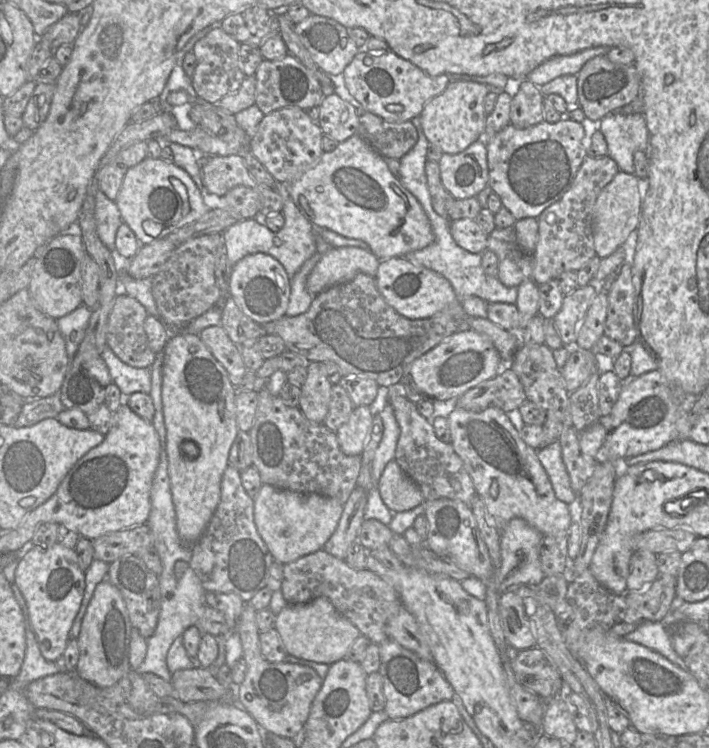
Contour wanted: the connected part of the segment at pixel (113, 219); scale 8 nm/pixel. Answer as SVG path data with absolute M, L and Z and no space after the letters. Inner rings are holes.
M96 182L95 187L95 210L94 210L94 217L96 222L96 229L98 237L100 238L101 242L110 250L116 250L116 234L117 230L120 225L123 223L120 211L115 204L114 201L110 200L98 187Z

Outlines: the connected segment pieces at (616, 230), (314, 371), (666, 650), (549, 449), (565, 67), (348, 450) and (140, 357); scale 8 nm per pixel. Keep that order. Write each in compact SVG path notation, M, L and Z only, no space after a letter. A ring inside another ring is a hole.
M619 171L599 194L592 212L592 231L596 256L606 258L623 246L630 233L637 229L641 214L640 179L635 174Z
M310 362L307 378L301 386L299 409L310 421L323 424L331 400L332 383L325 374L323 362Z
M642 621L639 626L623 637L625 640L643 645L667 658L673 664L687 669L684 659L673 649L670 628L663 621Z
M558 440L537 450L538 459L546 471L553 491L558 500L570 504L579 498L572 489L570 478L562 459L562 450Z
M598 46L570 55L553 56L532 70L525 79L540 87L563 75L577 75L588 60L606 55L611 48Z
M372 406L355 407L349 420L335 433L342 452L347 456L361 455L371 431L373 416L377 411Z
M117 295L107 323L107 345L122 362L137 368L151 367L156 359L145 331L147 316L138 300Z

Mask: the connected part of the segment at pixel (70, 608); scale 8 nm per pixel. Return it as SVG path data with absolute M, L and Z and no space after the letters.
M58 542L50 547L30 544L18 557L15 584L26 601L30 626L42 656L48 661L57 661L66 649L69 632L81 607L86 572L81 569L75 550Z

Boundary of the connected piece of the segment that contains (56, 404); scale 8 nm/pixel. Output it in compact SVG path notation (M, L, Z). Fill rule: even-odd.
M60 395L23 400L22 410L14 423L17 427L33 426L46 418L56 418L66 409Z

